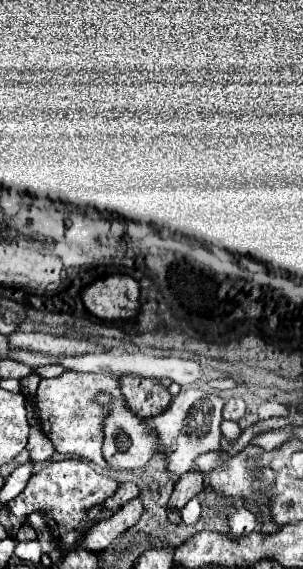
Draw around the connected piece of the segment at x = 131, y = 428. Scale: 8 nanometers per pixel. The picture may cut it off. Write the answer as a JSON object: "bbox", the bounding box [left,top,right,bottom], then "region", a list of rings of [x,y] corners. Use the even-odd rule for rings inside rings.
{"bbox":[102,391,156,471],"region":[[[120,391],[118,397],[114,399],[114,409],[110,411],[110,417],[106,417],[104,425],[104,447],[102,447],[104,459],[112,469],[124,471],[124,469],[138,469],[148,463],[148,459],[156,453],[154,451],[154,433],[146,429],[146,421],[138,419],[124,403]],[[120,445],[128,445],[126,449],[120,449]]]}

